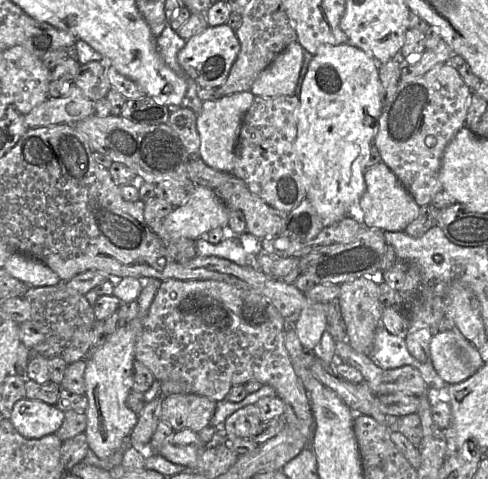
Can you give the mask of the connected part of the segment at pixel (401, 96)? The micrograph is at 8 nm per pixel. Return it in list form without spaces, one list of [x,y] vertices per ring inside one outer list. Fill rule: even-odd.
[[[441,64],[416,79],[399,82],[391,98],[384,102],[373,146],[378,149],[381,161],[393,171],[420,207],[431,205],[433,197],[443,190],[439,180],[442,155],[456,133],[465,126],[472,94],[456,68]]]

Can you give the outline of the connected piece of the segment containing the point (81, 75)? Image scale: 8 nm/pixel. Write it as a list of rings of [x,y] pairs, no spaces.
[[[91,61],[81,65],[74,86],[93,102],[106,97],[111,88],[107,77],[107,65],[100,61]]]

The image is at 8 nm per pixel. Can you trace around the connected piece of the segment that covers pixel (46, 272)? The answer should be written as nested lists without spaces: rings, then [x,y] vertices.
[[[21,253],[11,255],[3,268],[31,288],[55,286],[61,281],[46,264]]]

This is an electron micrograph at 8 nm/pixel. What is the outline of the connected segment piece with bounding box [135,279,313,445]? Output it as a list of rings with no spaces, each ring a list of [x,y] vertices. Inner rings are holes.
[[[166,279],[161,281],[150,305],[149,311],[142,320],[142,331],[135,343],[135,359],[145,365],[152,372],[156,381],[179,381],[182,384],[187,384],[183,385],[185,393],[195,393],[208,397],[216,402],[224,400],[231,388],[235,385],[245,385],[250,381],[258,381],[262,384],[270,385],[274,388],[276,395],[285,404],[285,424],[300,429],[302,434],[308,438],[308,445],[311,442],[313,415],[305,388],[299,377],[296,375],[289,354],[285,348],[285,321],[274,305],[260,294],[217,280]]]

